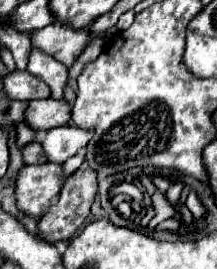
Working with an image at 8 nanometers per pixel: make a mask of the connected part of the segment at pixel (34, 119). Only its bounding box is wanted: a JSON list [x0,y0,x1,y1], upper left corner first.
[26,98,72,132]

